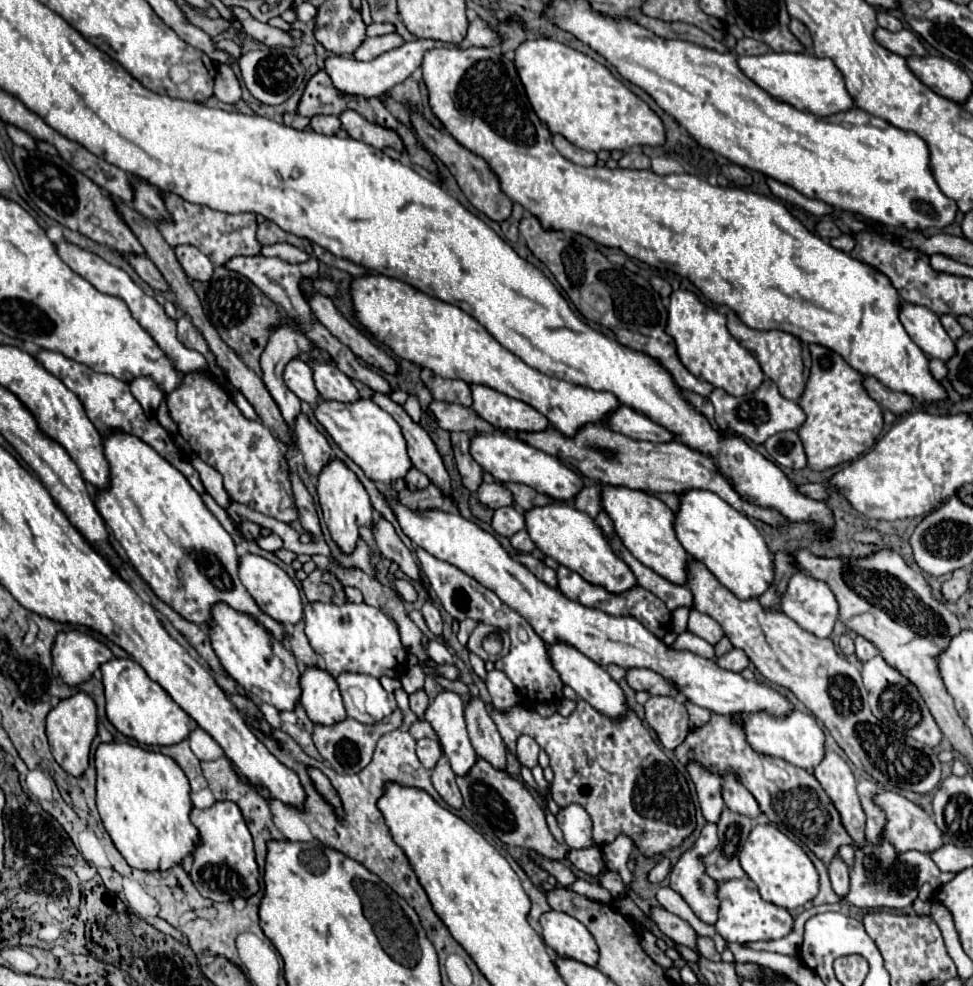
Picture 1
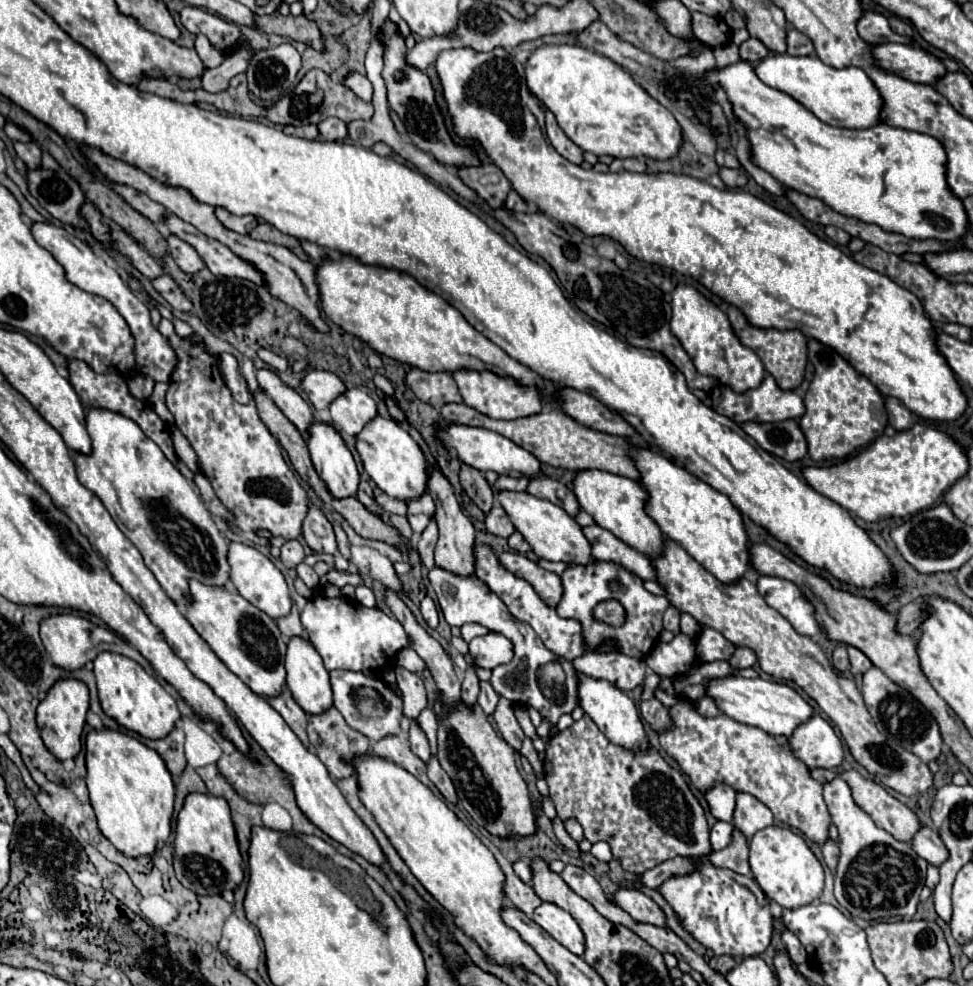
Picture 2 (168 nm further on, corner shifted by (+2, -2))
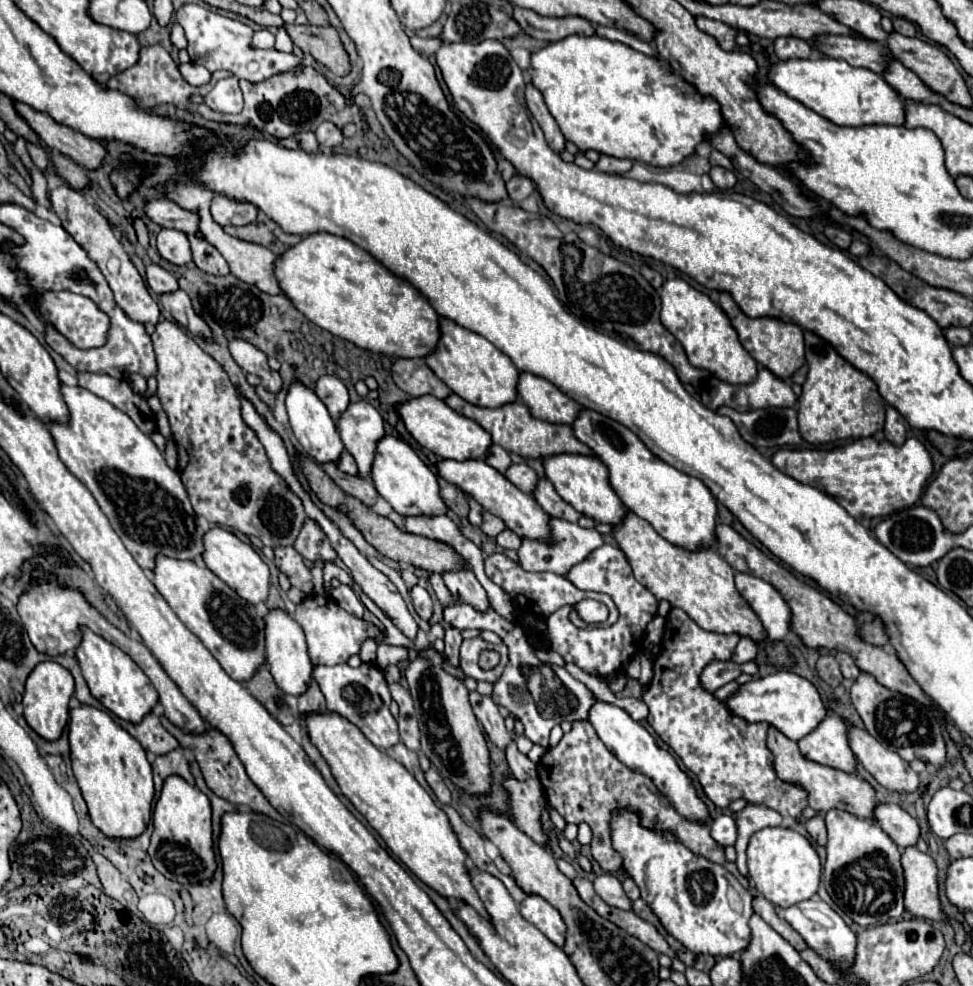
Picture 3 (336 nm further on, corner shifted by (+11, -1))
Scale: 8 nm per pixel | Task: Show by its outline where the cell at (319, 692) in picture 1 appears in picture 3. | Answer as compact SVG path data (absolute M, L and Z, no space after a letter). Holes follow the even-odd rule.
M274 609L266 615L266 663L276 685L286 695L302 695L312 683L314 665L310 663L310 655L306 651L304 631L286 611L280 609Z

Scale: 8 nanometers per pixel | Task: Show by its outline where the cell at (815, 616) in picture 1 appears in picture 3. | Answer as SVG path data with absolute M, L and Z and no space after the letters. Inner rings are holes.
M736 573L736 587L760 617L768 641L782 641L792 631L790 607L774 585L748 573Z

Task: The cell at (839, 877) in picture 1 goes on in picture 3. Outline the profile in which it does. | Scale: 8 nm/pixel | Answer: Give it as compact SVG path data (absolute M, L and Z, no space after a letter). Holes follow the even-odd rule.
M818 815L814 819L806 821L806 831L810 833L810 837L818 843L818 845L826 845L826 825L824 825L824 817Z

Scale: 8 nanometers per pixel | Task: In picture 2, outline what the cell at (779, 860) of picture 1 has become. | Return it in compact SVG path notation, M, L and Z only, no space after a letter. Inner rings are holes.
M769 826L759 830L749 846L749 866L765 896L783 908L793 910L821 896L825 880L823 866L807 846L807 842L789 828Z

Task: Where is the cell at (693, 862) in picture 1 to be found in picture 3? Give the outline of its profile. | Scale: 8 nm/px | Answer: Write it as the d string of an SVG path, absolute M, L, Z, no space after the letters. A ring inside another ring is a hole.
M732 815L716 817L710 823L710 835L722 847L734 845L734 841L736 841L736 821L734 821L734 817Z

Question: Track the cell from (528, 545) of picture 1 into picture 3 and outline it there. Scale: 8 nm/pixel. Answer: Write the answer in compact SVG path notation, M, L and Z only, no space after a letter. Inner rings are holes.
M504 529L504 531L496 537L496 541L498 541L498 545L504 547L504 549L518 549L518 547L522 545L522 539L520 539L516 533L512 533L510 529Z

